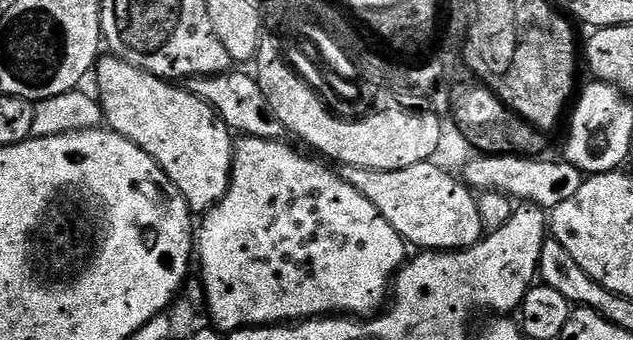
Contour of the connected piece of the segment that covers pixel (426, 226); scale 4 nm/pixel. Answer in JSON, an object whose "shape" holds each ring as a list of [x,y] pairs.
{"shape":[[[436,161],[410,165],[406,169],[390,169],[389,171],[341,166],[338,173],[347,183],[354,185],[354,189],[358,189],[358,193],[362,193],[362,197],[367,197],[374,205],[374,209],[378,209],[378,213],[382,213],[382,217],[386,217],[386,221],[390,221],[390,225],[394,225],[394,229],[402,236],[405,244],[412,246],[413,243],[416,249],[463,251],[464,248],[473,247],[477,241],[485,238],[486,228],[482,217],[479,216],[479,205],[473,188],[457,176],[456,180],[450,172],[443,171],[436,164]]]}

